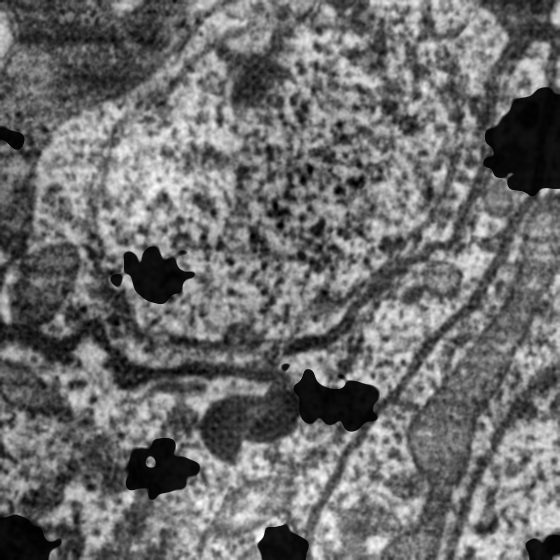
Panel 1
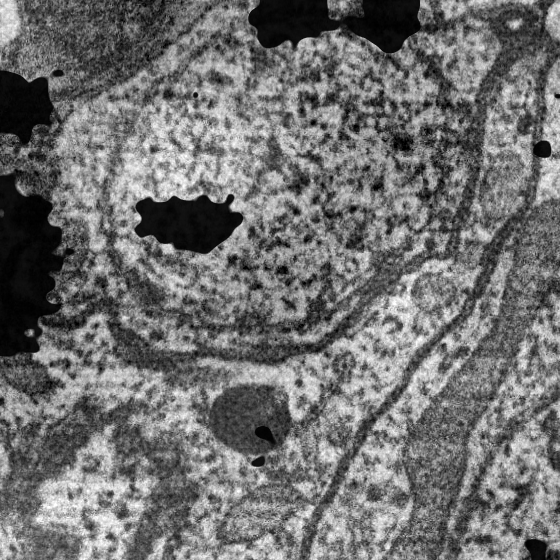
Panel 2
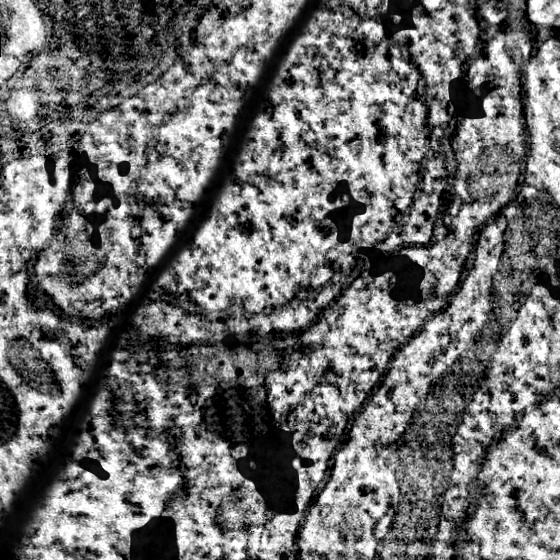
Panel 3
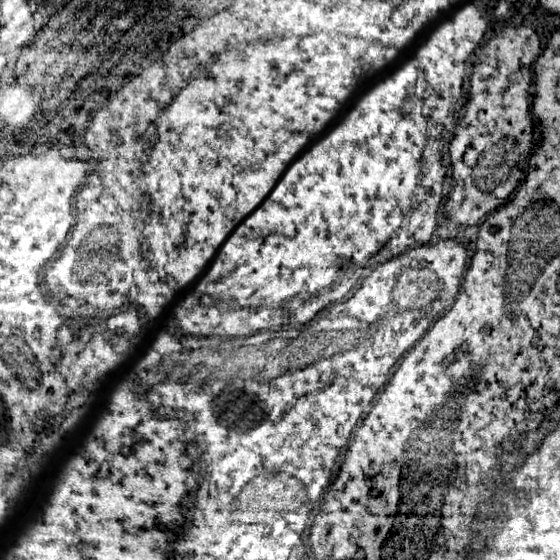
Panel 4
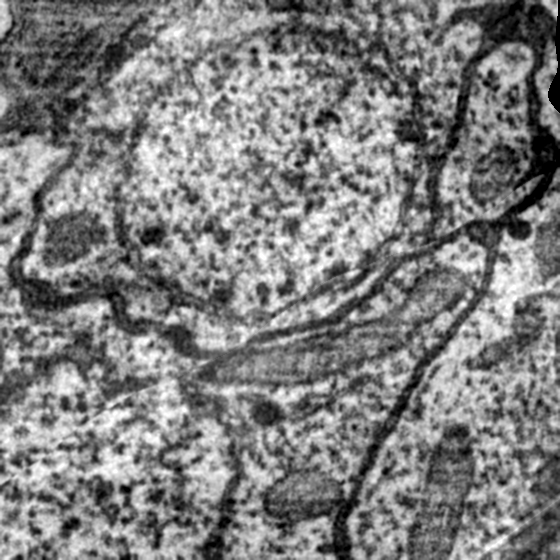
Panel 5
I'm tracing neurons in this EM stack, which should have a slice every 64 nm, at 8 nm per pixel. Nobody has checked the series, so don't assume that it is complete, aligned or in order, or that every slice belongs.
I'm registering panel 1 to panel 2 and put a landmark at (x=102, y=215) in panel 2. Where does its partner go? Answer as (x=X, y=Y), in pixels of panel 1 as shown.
(x=96, y=228)

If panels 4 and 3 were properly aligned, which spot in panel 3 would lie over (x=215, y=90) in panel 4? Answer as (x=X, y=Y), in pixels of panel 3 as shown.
(x=231, y=94)

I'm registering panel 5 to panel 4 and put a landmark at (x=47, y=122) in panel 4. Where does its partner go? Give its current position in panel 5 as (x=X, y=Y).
(x=21, y=121)

